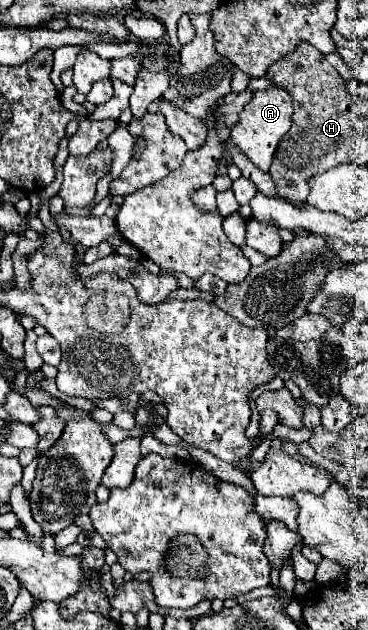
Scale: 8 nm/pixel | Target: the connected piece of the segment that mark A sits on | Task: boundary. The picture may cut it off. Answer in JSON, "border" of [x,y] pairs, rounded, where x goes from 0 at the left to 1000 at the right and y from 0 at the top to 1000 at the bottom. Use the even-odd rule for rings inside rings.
{"border":[[[736,138],[726,144],[698,144],[688,157],[655,173],[649,192],[628,205],[628,227],[715,275],[731,275],[742,243],[764,224],[764,217],[791,202],[791,151],[758,138]]]}

